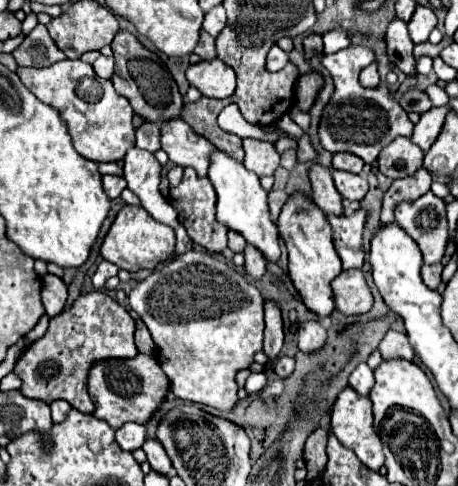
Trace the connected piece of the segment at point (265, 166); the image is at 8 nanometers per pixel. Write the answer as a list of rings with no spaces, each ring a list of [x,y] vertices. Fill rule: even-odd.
[[[243,138],[245,148],[245,168],[255,172],[257,176],[273,176],[279,166],[279,154],[275,152],[275,146],[271,142],[255,140],[255,138]]]

